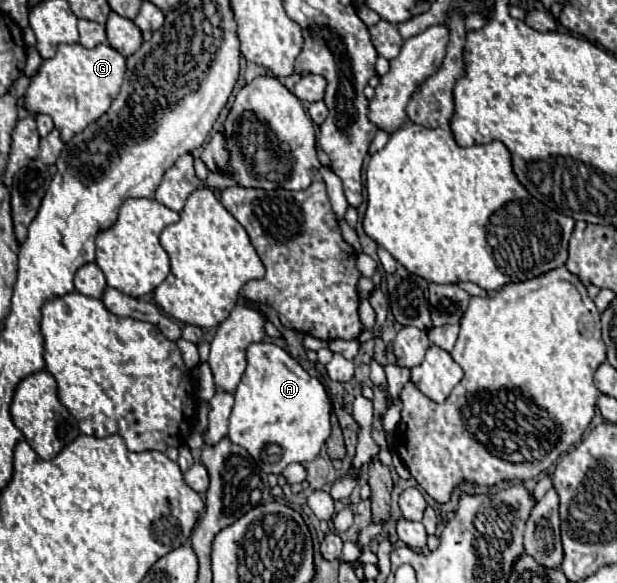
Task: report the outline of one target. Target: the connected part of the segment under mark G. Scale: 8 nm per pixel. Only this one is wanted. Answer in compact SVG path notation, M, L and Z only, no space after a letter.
M60 44L56 56L44 60L38 74L30 78L24 106L34 114L52 116L54 126L62 134L62 140L68 142L72 136L76 136L76 132L82 132L110 108L112 100L120 92L124 72L124 56L118 54L110 44L98 44L90 50L82 44Z

